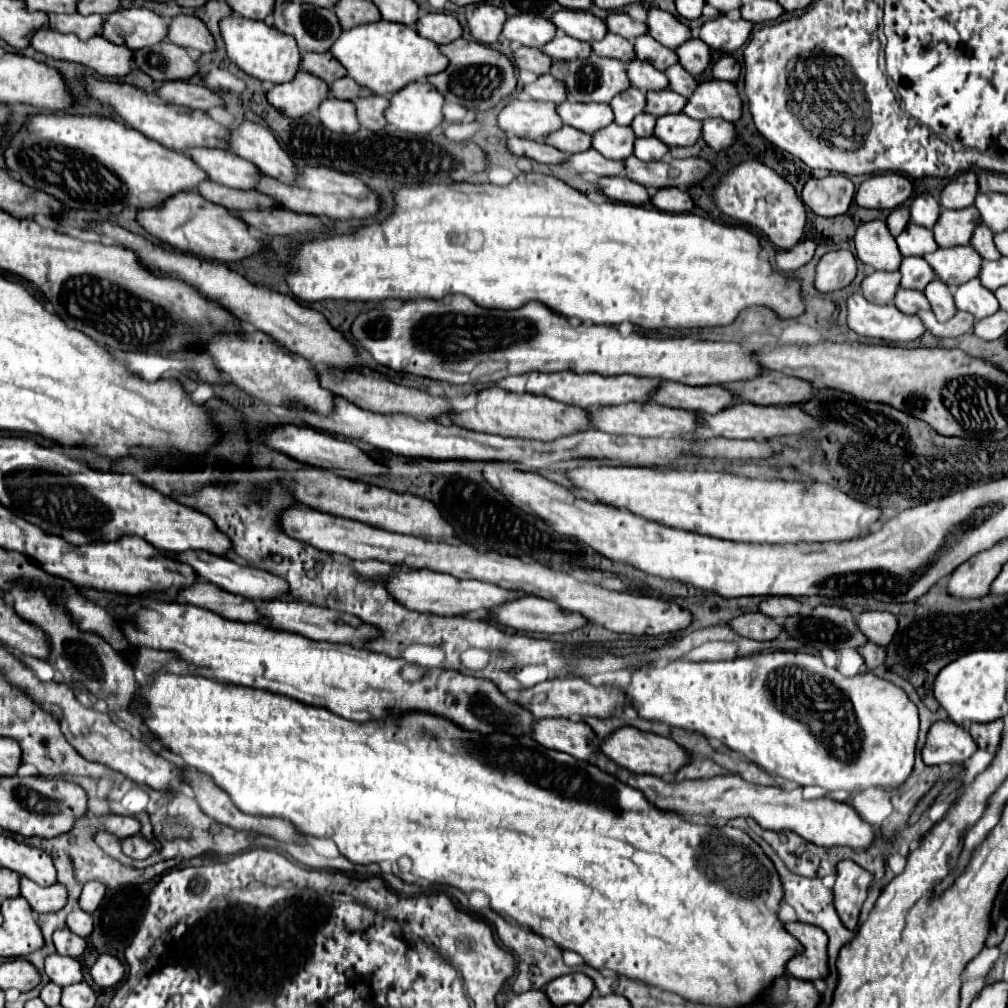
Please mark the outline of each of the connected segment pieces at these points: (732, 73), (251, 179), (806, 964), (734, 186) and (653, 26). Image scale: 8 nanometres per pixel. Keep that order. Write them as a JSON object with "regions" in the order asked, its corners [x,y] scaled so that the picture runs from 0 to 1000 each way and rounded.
{"regions":[[[[727,55],[715,57],[711,63],[707,63],[707,76],[709,78],[719,78],[719,80],[731,80],[735,72],[733,63],[729,61]]],[[[197,146],[188,148],[186,154],[207,174],[209,180],[223,186],[251,189],[255,186],[255,180],[259,178],[259,170],[249,160],[243,160],[229,150]]],[[[781,916],[779,922],[799,939],[799,943],[793,949],[787,949],[781,955],[781,965],[797,973],[818,971],[822,967],[818,924],[801,916]]],[[[743,158],[727,166],[727,170],[723,170],[711,184],[709,201],[719,213],[731,219],[745,221],[747,225],[755,227],[775,247],[785,247],[797,235],[797,225],[799,225],[797,199],[791,195],[785,182],[781,182],[767,168],[759,166],[753,160]]],[[[652,7],[644,9],[642,25],[644,25],[644,35],[652,39],[656,45],[666,49],[672,49],[672,45],[678,45],[680,41],[688,39],[686,29],[682,25],[678,25],[672,17]]]]}

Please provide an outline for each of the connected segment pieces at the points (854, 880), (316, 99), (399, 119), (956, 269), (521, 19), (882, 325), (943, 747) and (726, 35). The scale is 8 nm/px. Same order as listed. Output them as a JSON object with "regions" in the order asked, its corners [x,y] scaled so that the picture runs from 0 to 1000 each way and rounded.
{"regions":[[[[834,854],[830,858],[830,876],[828,884],[828,902],[840,922],[848,922],[854,906],[854,898],[862,888],[862,878],[866,868],[854,862],[848,854]]],[[[297,70],[291,80],[273,84],[265,90],[267,102],[285,116],[301,116],[311,112],[324,96],[326,84],[303,70]]],[[[420,78],[388,94],[388,104],[382,110],[382,116],[398,130],[424,134],[439,120],[439,104],[441,96]]],[[[961,243],[930,247],[928,251],[918,253],[918,259],[924,263],[930,277],[939,281],[943,287],[971,275],[975,263],[975,255]]],[[[519,13],[513,17],[505,17],[501,21],[499,35],[509,43],[537,49],[545,39],[549,39],[553,35],[553,27],[541,17],[535,17],[529,13]]],[[[846,291],[840,297],[840,307],[842,324],[856,334],[900,340],[918,330],[918,322],[910,313],[898,313],[888,303],[862,301],[854,291]]],[[[928,715],[920,727],[918,741],[914,745],[918,759],[955,757],[969,745],[965,731],[945,715]]],[[[713,15],[711,19],[705,19],[695,27],[693,39],[699,41],[709,51],[727,53],[743,39],[745,31],[747,31],[747,23],[739,19],[725,21],[723,17]]]]}

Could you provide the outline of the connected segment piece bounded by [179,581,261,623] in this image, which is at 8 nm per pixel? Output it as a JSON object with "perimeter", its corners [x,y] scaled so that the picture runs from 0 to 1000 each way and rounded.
{"perimeter":[[[197,576],[189,582],[182,582],[182,584],[178,584],[178,590],[186,592],[186,598],[207,604],[211,608],[217,608],[223,614],[233,614],[233,616],[243,616],[243,618],[259,616],[259,612],[255,612],[253,596],[243,594],[239,590],[231,590],[205,576],[201,576],[201,578]]]}

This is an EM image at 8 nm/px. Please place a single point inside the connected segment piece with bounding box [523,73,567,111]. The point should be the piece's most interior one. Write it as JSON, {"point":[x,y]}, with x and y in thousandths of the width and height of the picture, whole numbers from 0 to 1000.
{"point":[542,87]}

